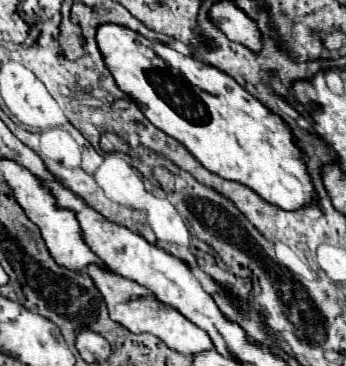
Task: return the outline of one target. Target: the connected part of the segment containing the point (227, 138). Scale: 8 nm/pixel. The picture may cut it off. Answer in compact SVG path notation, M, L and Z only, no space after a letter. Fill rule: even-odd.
M100 24L96 30L96 42L118 88L132 98L132 102L156 128L184 144L188 152L204 164L204 168L226 180L252 188L260 198L284 210L296 210L308 202L316 202L316 192L310 184L302 152L294 146L290 128L282 122L282 118L272 114L264 104L248 94L234 78L192 56L184 56L162 42L152 42L120 24Z

